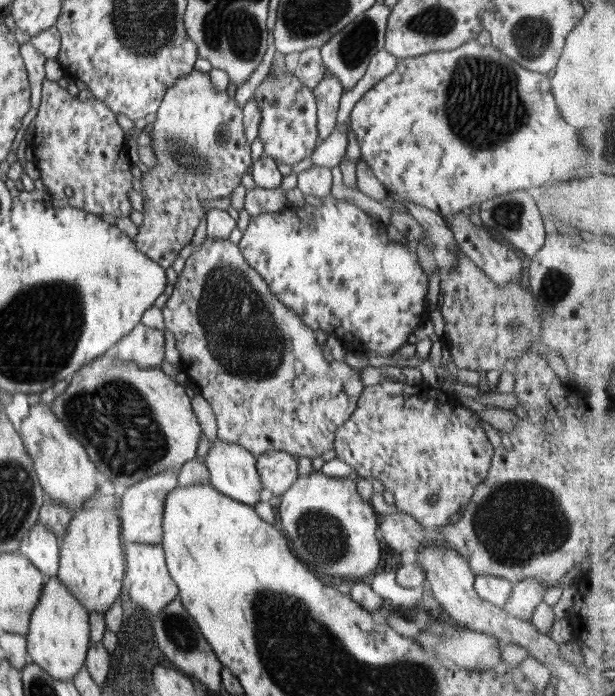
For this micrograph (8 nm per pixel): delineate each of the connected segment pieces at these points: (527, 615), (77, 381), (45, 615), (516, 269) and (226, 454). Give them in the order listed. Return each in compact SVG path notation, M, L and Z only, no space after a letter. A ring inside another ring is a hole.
M524 579L514 582L512 591L508 595L508 601L502 608L508 615L522 620L532 620L535 607L544 601L547 584L535 579Z
M107 353L86 362L75 372L64 392L60 396L54 396L52 412L55 418L66 426L70 435L82 444L97 471L102 473L106 480L114 485L121 483L129 487L166 471L179 473L185 462L196 458L203 431L193 412L191 399L184 390L184 387L160 368L144 369L136 362L120 360L113 353Z
M57 576L48 577L38 604L32 611L29 631L26 635L30 662L38 664L56 680L73 679L85 666L88 649L91 647L89 612L68 592Z
M456 214L445 220L450 231L454 233L454 239L461 252L468 256L478 268L484 270L490 280L494 280L496 286L506 286L506 284L522 278L522 274L524 274L523 257L518 252L513 252L508 246L497 242L488 231L473 224L467 216Z
M219 439L211 445L207 455L202 459L210 474L210 484L228 498L254 507L260 501L260 492L263 489L256 467L257 457L242 446L230 445Z

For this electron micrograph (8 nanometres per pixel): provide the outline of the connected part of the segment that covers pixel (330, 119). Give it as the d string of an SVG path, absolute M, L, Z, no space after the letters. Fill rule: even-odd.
M327 74L314 88L317 106L317 128L320 140L332 134L337 125L339 102L343 95L343 84L336 76Z

